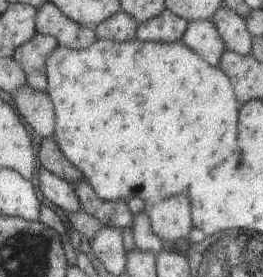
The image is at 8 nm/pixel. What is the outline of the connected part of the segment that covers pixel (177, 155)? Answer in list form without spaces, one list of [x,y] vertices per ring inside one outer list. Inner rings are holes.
[[[97,38],[91,46],[81,50],[58,46],[47,57],[46,63],[47,86],[44,91],[50,96],[55,109],[55,133],[54,140],[61,152],[69,159],[74,167],[77,167],[84,179],[92,186],[95,194],[106,201],[127,200],[140,198],[146,203],[158,203],[167,197],[182,194],[182,191],[190,191],[190,183],[194,183],[200,177],[206,177],[212,167],[218,167],[224,159],[230,159],[236,149],[236,137],[238,147],[242,147],[242,139],[245,135],[238,135],[238,105],[236,105],[236,89],[234,89],[229,76],[218,66],[210,67],[209,63],[184,42],[153,42],[138,41],[106,41]]]

